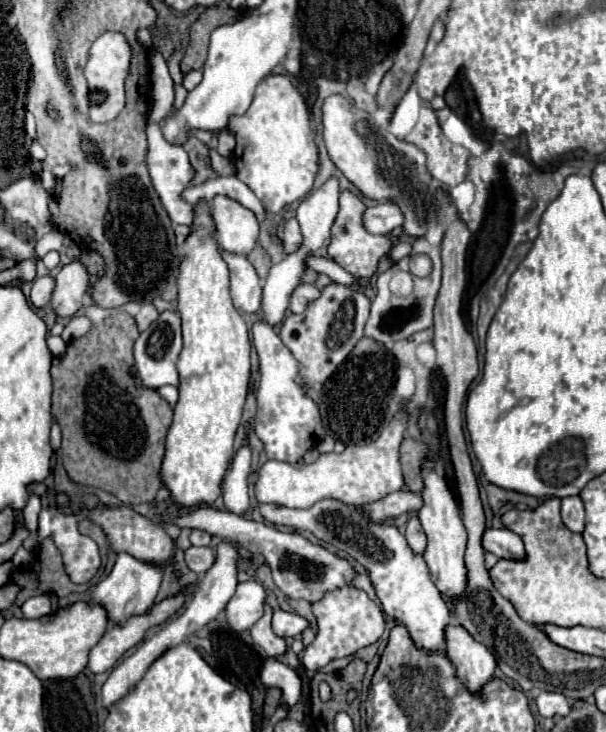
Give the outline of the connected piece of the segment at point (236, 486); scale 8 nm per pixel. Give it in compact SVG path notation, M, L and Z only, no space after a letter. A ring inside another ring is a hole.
M245 439L231 461L231 469L223 483L223 503L229 513L245 515L249 511L249 473L251 473L251 447Z

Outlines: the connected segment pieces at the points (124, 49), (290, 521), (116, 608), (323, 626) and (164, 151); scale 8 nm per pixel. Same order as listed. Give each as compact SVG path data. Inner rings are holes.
M103 33L89 49L89 59L85 65L85 79L87 79L87 89L89 93L103 93L105 99L99 103L89 103L89 117L93 123L107 123L113 121L121 109L125 107L125 75L129 71L129 63L131 63L131 49L129 43L125 39L123 33Z
M321 499L309 509L289 509L267 503L259 505L259 511L269 523L291 529L305 529L329 547L335 547L359 561L371 575L371 583L381 601L383 613L407 627L413 645L427 653L447 653L445 629L453 623L451 611L441 599L437 587L431 583L423 557L411 551L405 537L393 523L373 523L363 507L345 505L337 499Z
M123 553L117 555L113 571L95 585L93 589L93 605L101 605L107 611L107 619L113 621L115 625L127 623L133 615L145 615L149 607L155 603L159 585L163 579L163 571L155 571L155 567L147 567L147 563L139 563L137 559L131 559L131 555Z
M353 583L327 591L319 601L311 603L311 611L317 617L319 633L315 641L309 647L305 647L305 655L301 661L303 667L309 671L319 671L333 659L357 653L359 649L375 643L385 629L385 619L381 609L365 595L365 591L357 589Z
M147 123L147 139L149 139L149 147L147 147L147 157L145 157L145 165L149 171L149 177L153 181L153 187L169 215L169 219L177 225L191 225L193 217L195 217L195 205L187 203L181 195L187 189L189 181L195 175L193 165L189 163L189 157L185 153L183 147L171 147L171 143L167 143L161 135L161 125L159 123Z

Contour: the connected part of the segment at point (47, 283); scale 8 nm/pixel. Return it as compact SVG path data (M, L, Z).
M53 277L35 279L35 281L33 281L33 289L31 289L31 297L29 297L31 305L33 305L35 309L43 309L43 307L49 303L49 299L51 299L53 287L55 287L55 279L53 279Z

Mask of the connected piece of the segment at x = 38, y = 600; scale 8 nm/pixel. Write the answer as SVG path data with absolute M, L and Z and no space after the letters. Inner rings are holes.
M37 595L37 597L27 599L27 603L23 603L21 611L23 611L23 615L27 619L41 619L45 615L51 615L53 605L51 605L51 601L49 601L47 595Z

